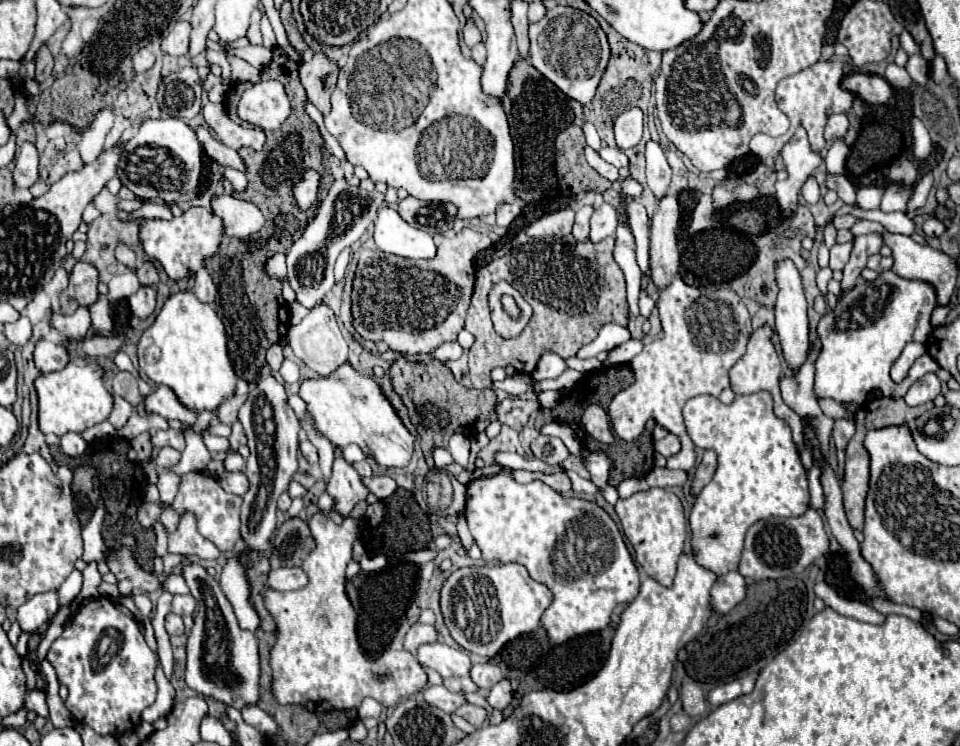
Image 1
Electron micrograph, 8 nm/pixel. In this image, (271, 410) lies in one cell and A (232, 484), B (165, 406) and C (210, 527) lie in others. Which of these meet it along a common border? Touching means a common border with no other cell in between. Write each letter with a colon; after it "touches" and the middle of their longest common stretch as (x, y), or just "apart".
A: touches (249, 482)
B: apart
C: touches (240, 519)

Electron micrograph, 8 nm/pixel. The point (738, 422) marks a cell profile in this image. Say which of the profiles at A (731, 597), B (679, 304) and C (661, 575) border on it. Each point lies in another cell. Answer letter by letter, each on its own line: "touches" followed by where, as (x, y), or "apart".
A: touches (726, 572)
B: touches (683, 419)
C: touches (687, 531)

